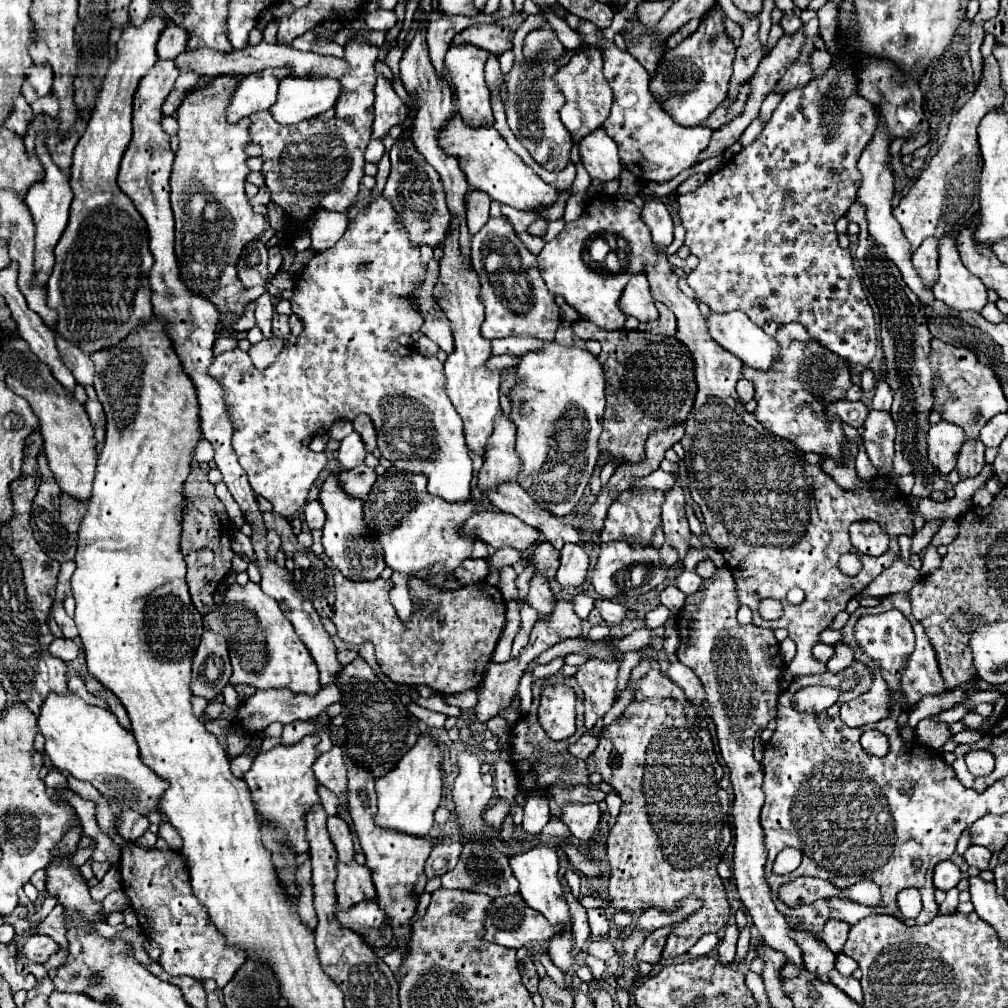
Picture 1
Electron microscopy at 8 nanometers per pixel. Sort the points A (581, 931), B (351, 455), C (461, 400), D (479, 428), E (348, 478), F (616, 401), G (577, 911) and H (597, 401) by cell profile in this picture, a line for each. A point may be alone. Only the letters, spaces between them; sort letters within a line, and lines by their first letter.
A G
B
C D
E
F
H

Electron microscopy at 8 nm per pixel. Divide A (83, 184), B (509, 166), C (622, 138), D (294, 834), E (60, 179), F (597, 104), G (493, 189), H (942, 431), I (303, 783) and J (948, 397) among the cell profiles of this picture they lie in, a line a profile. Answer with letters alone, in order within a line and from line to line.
A
B G
C
D I
E
F
H
J

